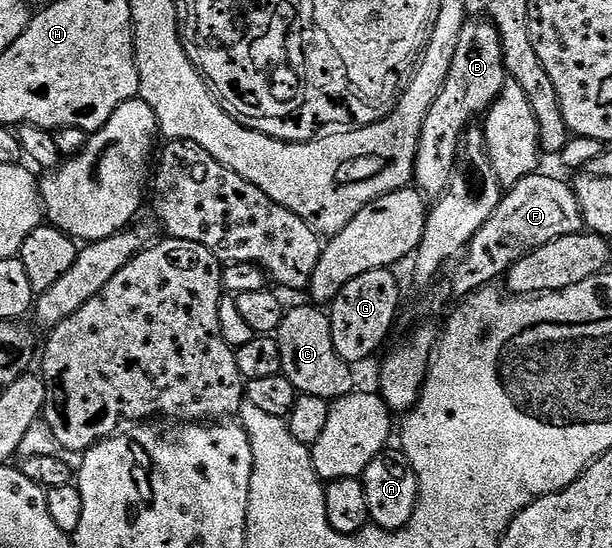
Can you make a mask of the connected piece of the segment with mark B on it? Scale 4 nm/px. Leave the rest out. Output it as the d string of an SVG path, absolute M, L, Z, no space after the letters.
M468 19L460 31L460 43L456 43L456 55L452 59L452 68L444 79L444 87L440 95L436 95L436 103L432 103L432 111L428 111L428 119L424 119L424 127L420 131L420 143L416 151L413 184L427 198L437 199L450 188L450 180L455 175L459 162L458 151L464 140L464 134L471 128L474 116L485 114L499 97L508 80L506 64L502 58L502 40L491 21L485 19Z

